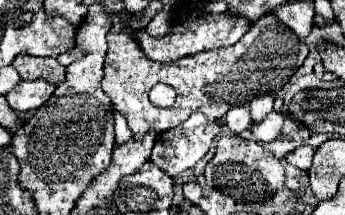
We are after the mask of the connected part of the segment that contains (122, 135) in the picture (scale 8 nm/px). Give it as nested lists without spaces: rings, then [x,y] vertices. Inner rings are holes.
[[[114,111],[114,117],[116,117],[116,143],[122,143],[122,141],[126,143],[132,137],[128,123],[126,123],[126,117],[120,111]]]

